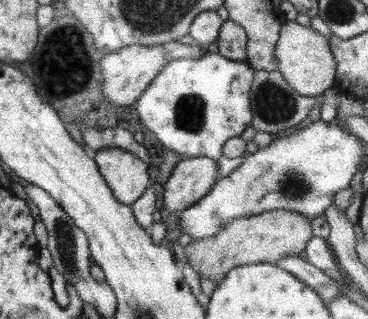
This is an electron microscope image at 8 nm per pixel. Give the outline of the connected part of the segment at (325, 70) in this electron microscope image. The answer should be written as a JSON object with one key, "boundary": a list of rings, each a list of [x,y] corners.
{"boundary":[[[286,20],[280,26],[275,55],[278,71],[299,95],[308,97],[323,95],[334,84],[336,61],[330,51],[330,44],[324,35],[320,35],[310,26],[302,26],[296,20]]]}

